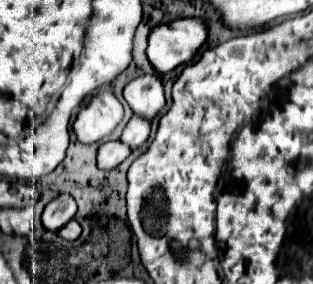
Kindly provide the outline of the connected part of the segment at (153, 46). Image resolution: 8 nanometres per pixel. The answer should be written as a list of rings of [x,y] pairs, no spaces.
[[[181,18],[153,28],[149,34],[147,58],[157,72],[169,72],[189,62],[207,38],[203,20]]]

